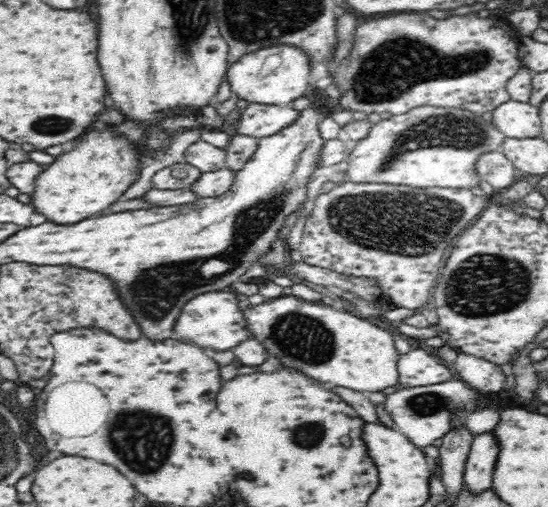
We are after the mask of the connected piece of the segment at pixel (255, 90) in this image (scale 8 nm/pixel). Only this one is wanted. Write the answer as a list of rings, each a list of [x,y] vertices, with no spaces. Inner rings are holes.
[[[282,45],[245,54],[228,67],[226,81],[239,100],[249,104],[285,106],[307,92],[309,72],[309,56],[301,48]]]

